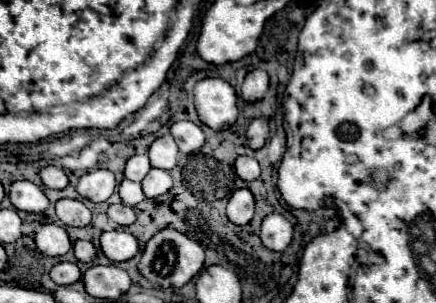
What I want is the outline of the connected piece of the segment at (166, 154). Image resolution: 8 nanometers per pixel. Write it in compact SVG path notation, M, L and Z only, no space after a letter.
M163 135L149 145L149 161L157 169L171 171L177 165L177 145L171 135Z

